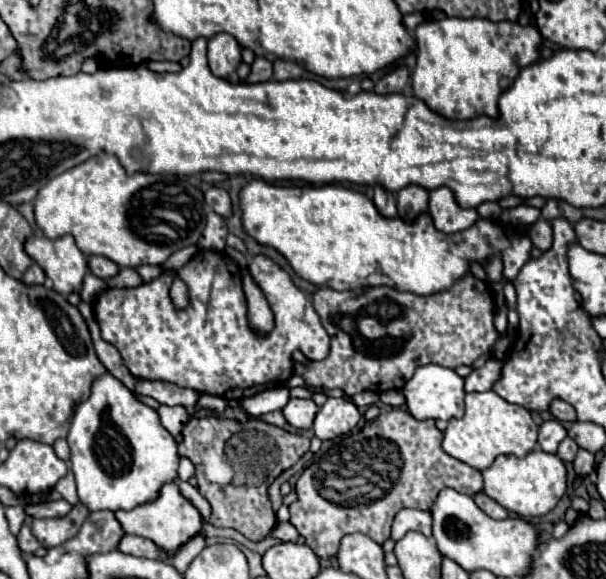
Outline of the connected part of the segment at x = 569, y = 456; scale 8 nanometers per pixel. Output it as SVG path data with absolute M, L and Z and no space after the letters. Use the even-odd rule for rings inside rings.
M566 437L566 439L560 443L556 455L558 455L562 461L574 461L574 459L576 459L576 453L578 453L578 445L576 445L570 437Z

